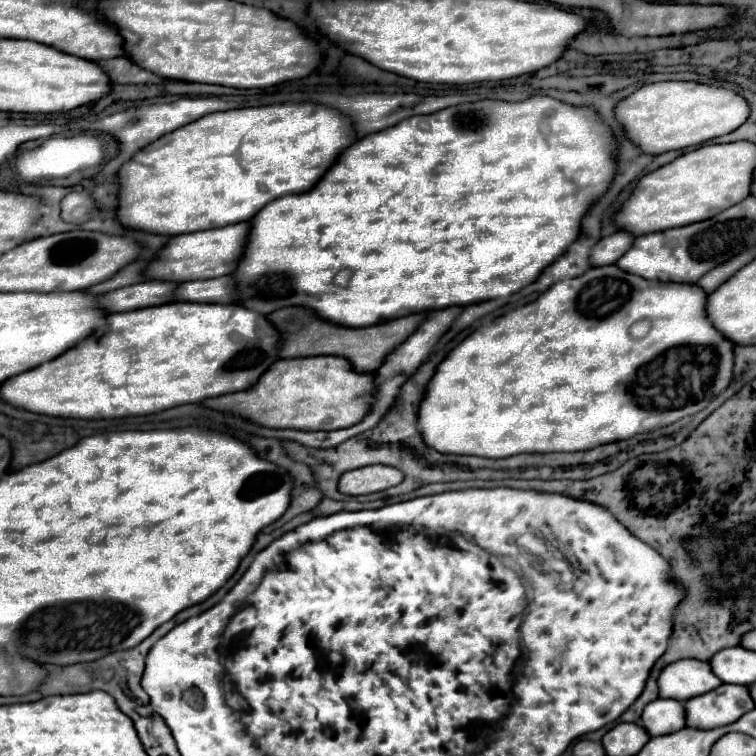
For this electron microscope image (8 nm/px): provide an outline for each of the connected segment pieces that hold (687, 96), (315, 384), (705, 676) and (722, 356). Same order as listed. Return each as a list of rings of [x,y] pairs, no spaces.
[[[654,82],[646,84],[616,106],[616,116],[632,142],[648,154],[662,154],[698,146],[706,140],[730,134],[750,118],[752,106],[748,100],[724,86],[708,86],[700,82]]]
[[[308,356],[276,360],[260,380],[242,392],[204,400],[216,410],[230,410],[268,428],[340,430],[358,424],[372,410],[372,394],[378,386],[374,374],[358,374],[342,356]]]
[[[694,658],[672,662],[658,676],[660,698],[674,698],[680,702],[706,694],[720,684],[720,678],[712,674],[708,662],[700,662]]]
[[[594,266],[578,278],[562,280],[540,294],[534,302],[510,310],[496,320],[486,320],[482,328],[472,332],[462,340],[436,368],[434,378],[428,384],[426,396],[420,404],[418,428],[424,436],[424,442],[442,452],[442,454],[468,454],[484,458],[508,458],[524,452],[552,452],[548,448],[564,448],[564,452],[592,450],[602,444],[616,440],[626,440],[648,430],[656,430],[668,424],[674,424],[686,416],[692,416],[704,410],[714,398],[718,398],[732,380],[732,350],[734,342],[724,338],[708,320],[706,312],[706,292],[696,284],[676,284],[676,282],[652,282],[636,274],[612,266]]]

